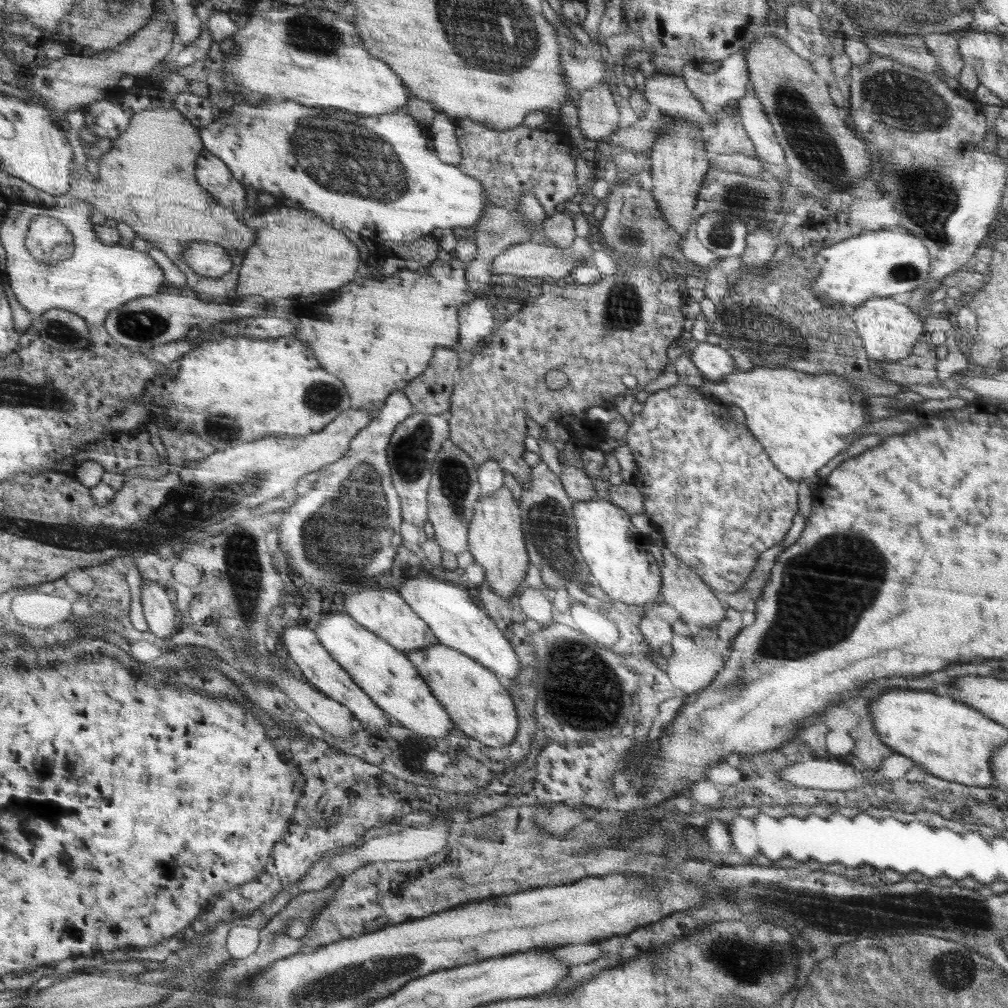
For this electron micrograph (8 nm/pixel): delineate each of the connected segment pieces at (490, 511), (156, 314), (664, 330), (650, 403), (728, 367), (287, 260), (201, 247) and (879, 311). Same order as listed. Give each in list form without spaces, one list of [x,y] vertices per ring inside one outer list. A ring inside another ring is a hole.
[[[502,486],[500,490],[494,492],[492,496],[481,496],[484,497],[484,502],[480,502],[480,514],[476,514],[476,526],[472,526],[472,556],[474,560],[482,566],[484,569],[485,580],[487,590],[493,595],[502,598],[512,598],[516,596],[520,584],[524,582],[526,578],[526,570],[528,570],[528,552],[526,552],[526,545],[524,544],[525,534],[522,534],[520,528],[520,508],[518,504],[512,500],[508,488]]]
[[[165,285],[160,294],[156,296],[142,296],[138,300],[128,302],[122,308],[116,308],[110,312],[105,323],[108,332],[120,340],[124,346],[143,353],[152,350],[156,346],[164,346],[172,342],[186,338],[194,326],[199,328],[212,327],[226,320],[242,318],[244,310],[240,312],[240,306],[227,303],[209,303],[200,300],[190,286],[177,289],[171,285]]]
[[[637,177],[619,178],[608,187],[607,193],[606,212],[596,225],[604,246],[630,258],[628,262],[616,262],[620,273],[602,274],[600,282],[596,284],[561,283],[557,289],[543,282],[543,293],[523,301],[521,309],[492,332],[487,343],[474,351],[470,364],[460,369],[456,376],[447,412],[448,421],[451,422],[450,442],[470,456],[478,468],[493,459],[503,473],[514,477],[523,490],[529,490],[533,486],[533,469],[523,459],[523,454],[527,451],[524,440],[528,417],[541,426],[546,426],[548,420],[556,420],[562,428],[576,436],[580,448],[597,449],[604,429],[600,425],[593,431],[592,426],[588,426],[588,414],[592,414],[596,406],[608,407],[616,396],[638,394],[652,380],[659,381],[668,364],[666,348],[679,340],[680,332],[684,330],[684,316],[680,307],[690,302],[686,276],[669,270],[670,275],[664,280],[658,265],[661,263],[668,266],[671,263],[668,256],[674,257],[684,269],[699,270],[698,265],[688,261],[681,252],[680,241],[686,239],[687,234],[678,233],[672,228],[660,212],[655,196],[642,188]],[[552,370],[560,370],[568,375],[568,384],[564,388],[550,390],[546,387],[544,376]],[[625,374],[636,377],[636,387],[628,388],[622,383],[622,376]]]
[[[678,383],[667,389],[659,389],[650,394],[643,404],[643,409],[632,420],[621,442],[628,446],[630,451],[632,451],[632,455],[634,455],[634,462],[638,467],[638,471],[631,485],[634,485],[644,497],[645,514],[665,540],[665,547],[676,558],[679,558],[682,562],[686,563],[686,566],[695,571],[708,587],[727,594],[737,592],[744,585],[744,582],[747,582],[748,577],[751,576],[752,569],[758,564],[760,554],[763,554],[764,550],[768,550],[770,546],[780,544],[784,540],[784,536],[787,536],[790,528],[794,525],[794,519],[797,516],[796,512],[798,512],[798,500],[796,500],[798,481],[788,480],[782,472],[778,472],[772,466],[772,462],[768,460],[768,454],[764,452],[763,443],[758,442],[752,436],[747,425],[739,423],[732,418],[729,413],[729,405],[724,406],[722,402],[698,392],[694,386]]]
[[[707,341],[699,343],[694,348],[690,359],[706,380],[720,381],[724,376],[738,371],[734,357],[726,349]]]
[[[276,207],[262,216],[252,215],[244,223],[256,229],[256,242],[240,266],[236,296],[260,294],[266,298],[290,299],[290,296],[300,296],[300,292],[302,296],[310,296],[318,290],[339,289],[352,281],[352,272],[360,262],[358,248],[314,211]]]
[[[194,241],[185,251],[184,258],[194,272],[210,278],[220,278],[230,274],[236,266],[235,257],[225,246],[212,241]]]
[[[892,297],[868,298],[867,302],[857,307],[854,311],[856,330],[860,338],[864,339],[864,348],[874,362],[898,362],[908,358],[922,336],[922,320],[910,312],[906,304],[896,304]]]

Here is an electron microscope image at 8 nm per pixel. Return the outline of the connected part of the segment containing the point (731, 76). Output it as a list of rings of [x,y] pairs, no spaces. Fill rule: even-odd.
[[[748,46],[721,61],[721,67],[712,73],[704,73],[692,63],[686,64],[680,74],[686,87],[703,105],[709,116],[715,116],[722,108],[744,96],[750,82],[746,54]]]

